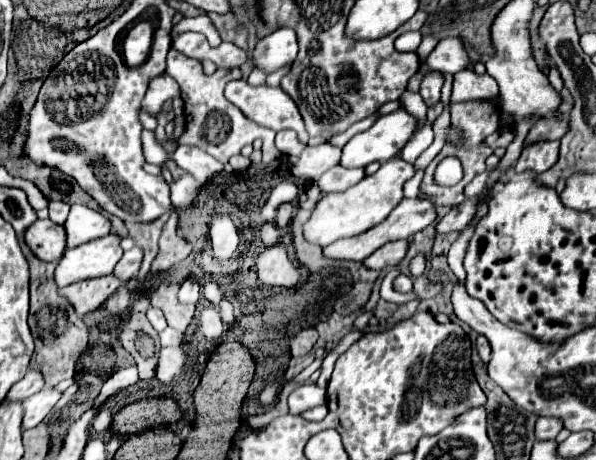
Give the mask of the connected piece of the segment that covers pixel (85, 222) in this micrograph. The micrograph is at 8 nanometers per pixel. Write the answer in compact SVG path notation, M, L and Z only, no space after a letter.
M71 205L71 213L65 221L67 247L77 247L91 239L103 237L111 231L111 221L87 205Z

